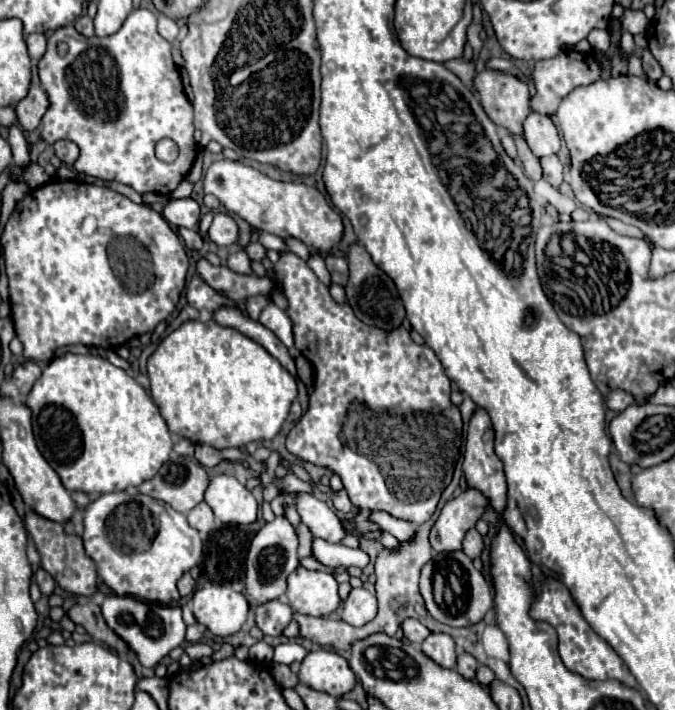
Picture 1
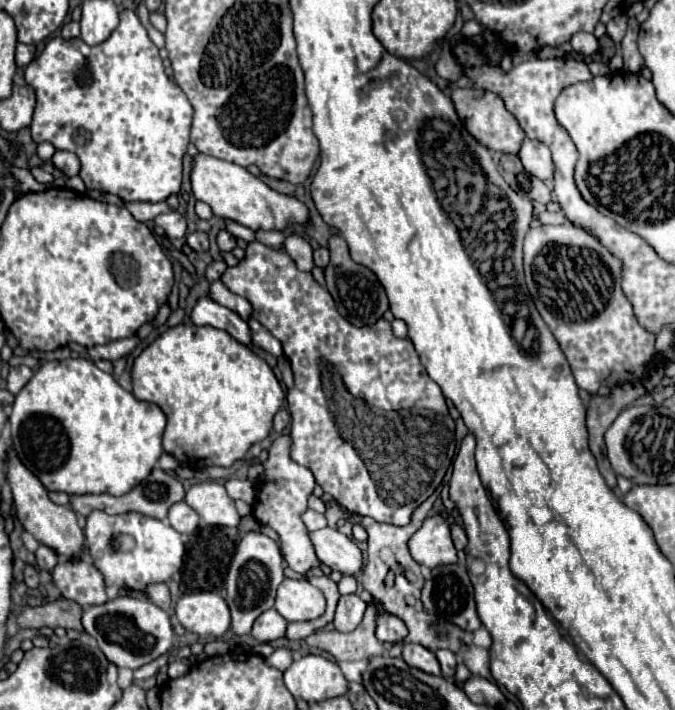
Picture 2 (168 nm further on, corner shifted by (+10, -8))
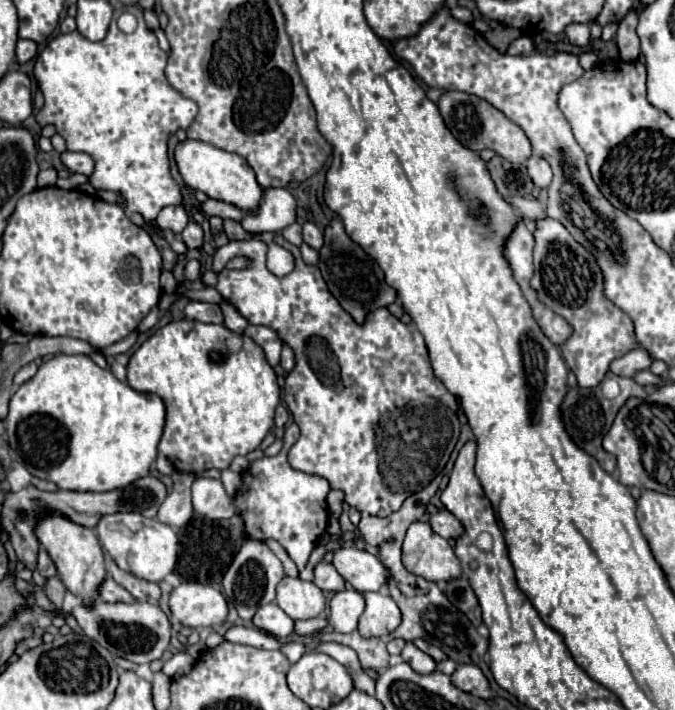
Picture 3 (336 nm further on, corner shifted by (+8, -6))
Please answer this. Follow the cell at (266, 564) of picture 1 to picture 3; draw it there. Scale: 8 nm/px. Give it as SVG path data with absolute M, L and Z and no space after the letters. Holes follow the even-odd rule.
M246 539L242 549L234 557L234 561L230 563L222 585L224 585L224 593L226 593L228 601L236 607L238 615L244 621L250 621L260 605L272 603L276 599L276 585L282 581L282 577L284 577L282 563L266 547L266 543L264 541L256 541L256 539Z

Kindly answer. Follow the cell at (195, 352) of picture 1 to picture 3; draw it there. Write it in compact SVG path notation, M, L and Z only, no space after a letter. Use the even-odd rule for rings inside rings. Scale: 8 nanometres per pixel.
M180 319L158 329L146 339L128 363L128 385L142 393L158 395L166 405L166 425L158 451L166 455L178 471L204 473L208 469L228 469L236 455L254 451L274 425L274 409L280 403L280 387L274 369L266 363L262 349L246 335L238 335L224 325Z

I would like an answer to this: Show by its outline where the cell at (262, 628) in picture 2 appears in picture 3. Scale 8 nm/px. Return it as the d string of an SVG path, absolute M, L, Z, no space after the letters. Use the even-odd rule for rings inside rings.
M268 603L268 605L262 605L252 623L260 629L260 631L266 631L268 635L276 637L276 639L286 639L292 631L294 631L294 621L276 605L276 603Z

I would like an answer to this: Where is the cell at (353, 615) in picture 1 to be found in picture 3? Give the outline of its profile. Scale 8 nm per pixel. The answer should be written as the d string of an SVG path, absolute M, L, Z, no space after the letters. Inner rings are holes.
M344 589L334 593L330 601L330 625L340 633L350 633L358 627L358 619L364 611L364 597L356 589Z

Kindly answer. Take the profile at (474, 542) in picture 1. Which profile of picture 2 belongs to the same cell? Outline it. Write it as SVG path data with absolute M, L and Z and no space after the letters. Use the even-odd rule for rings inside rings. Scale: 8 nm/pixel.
M450 525L450 533L452 533L452 541L456 549L464 549L468 543L468 537L464 533L464 529L460 525Z

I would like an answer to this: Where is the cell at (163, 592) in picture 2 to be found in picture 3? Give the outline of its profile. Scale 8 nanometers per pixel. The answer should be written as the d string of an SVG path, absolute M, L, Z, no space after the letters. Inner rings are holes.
M106 555L106 571L112 575L112 579L126 587L130 591L130 595L134 595L134 599L138 601L148 601L148 603L158 603L160 601L160 585L158 583L152 583L152 581L146 581L146 579L138 579L126 571L122 571L112 559L110 555Z

